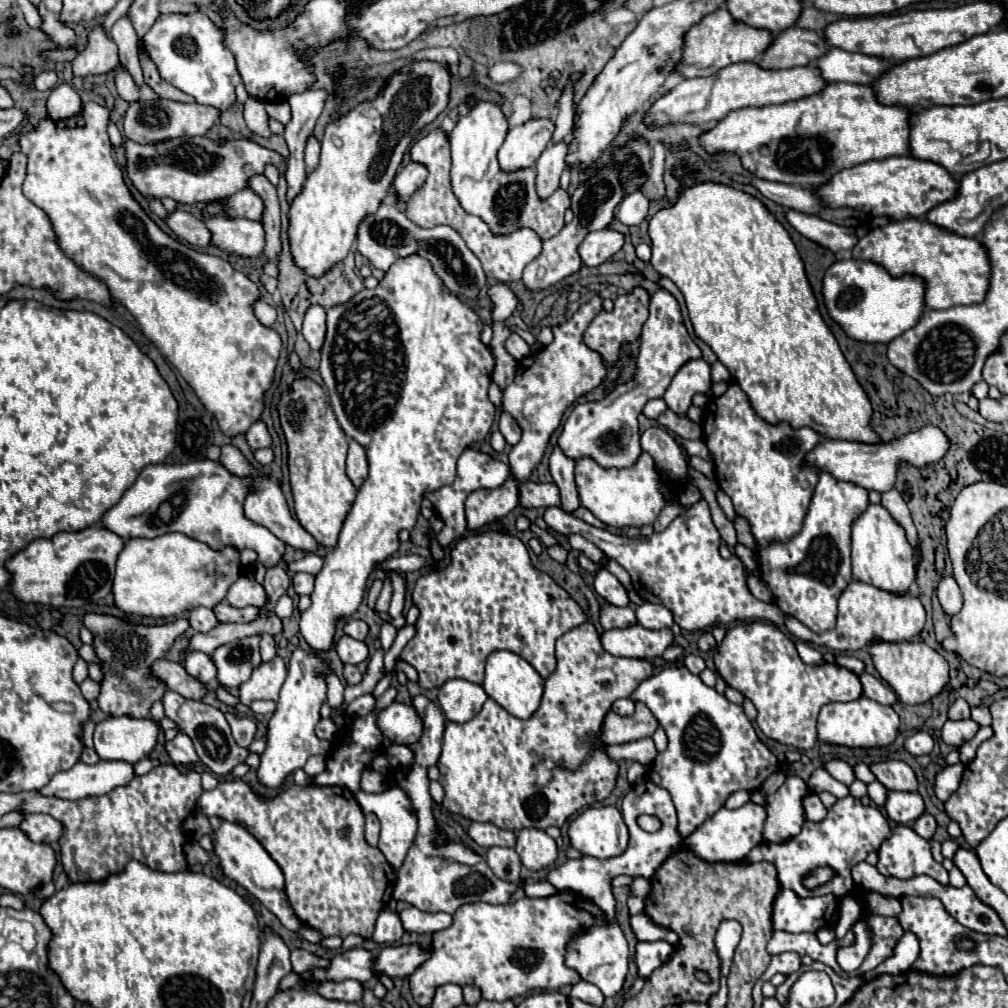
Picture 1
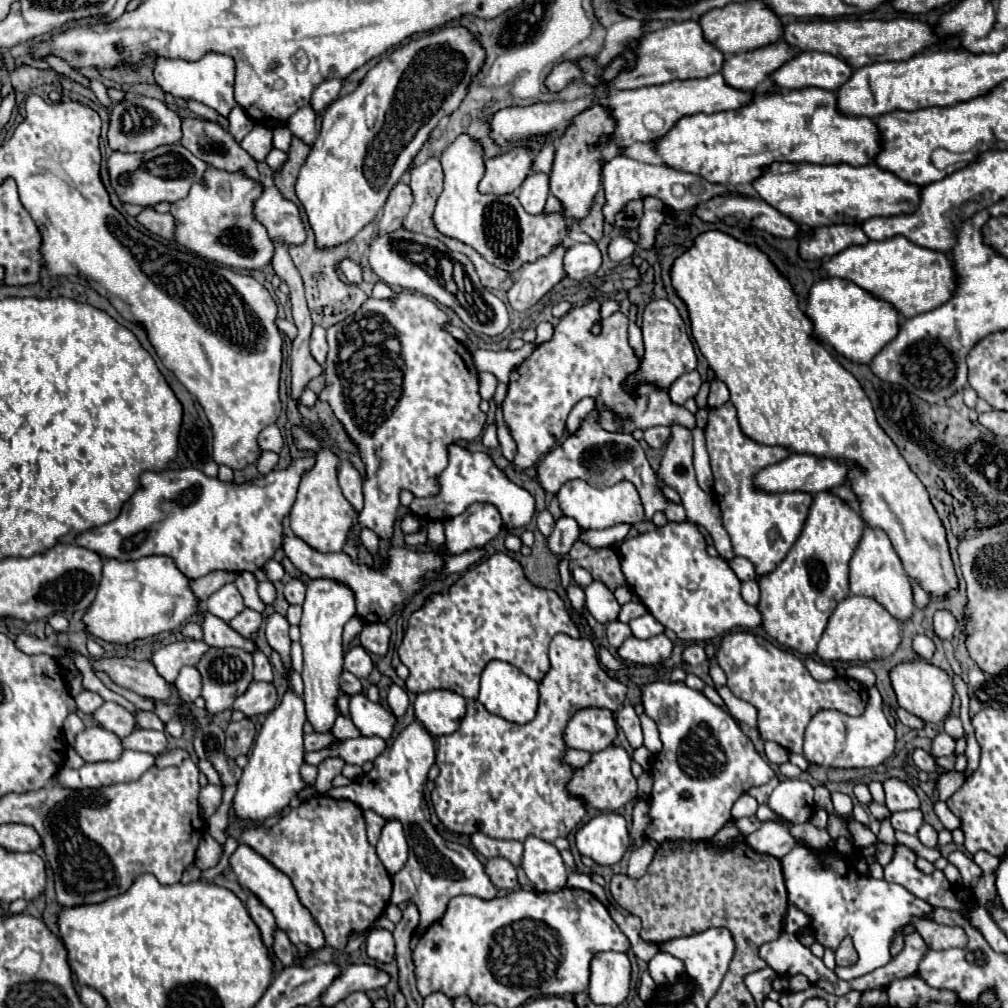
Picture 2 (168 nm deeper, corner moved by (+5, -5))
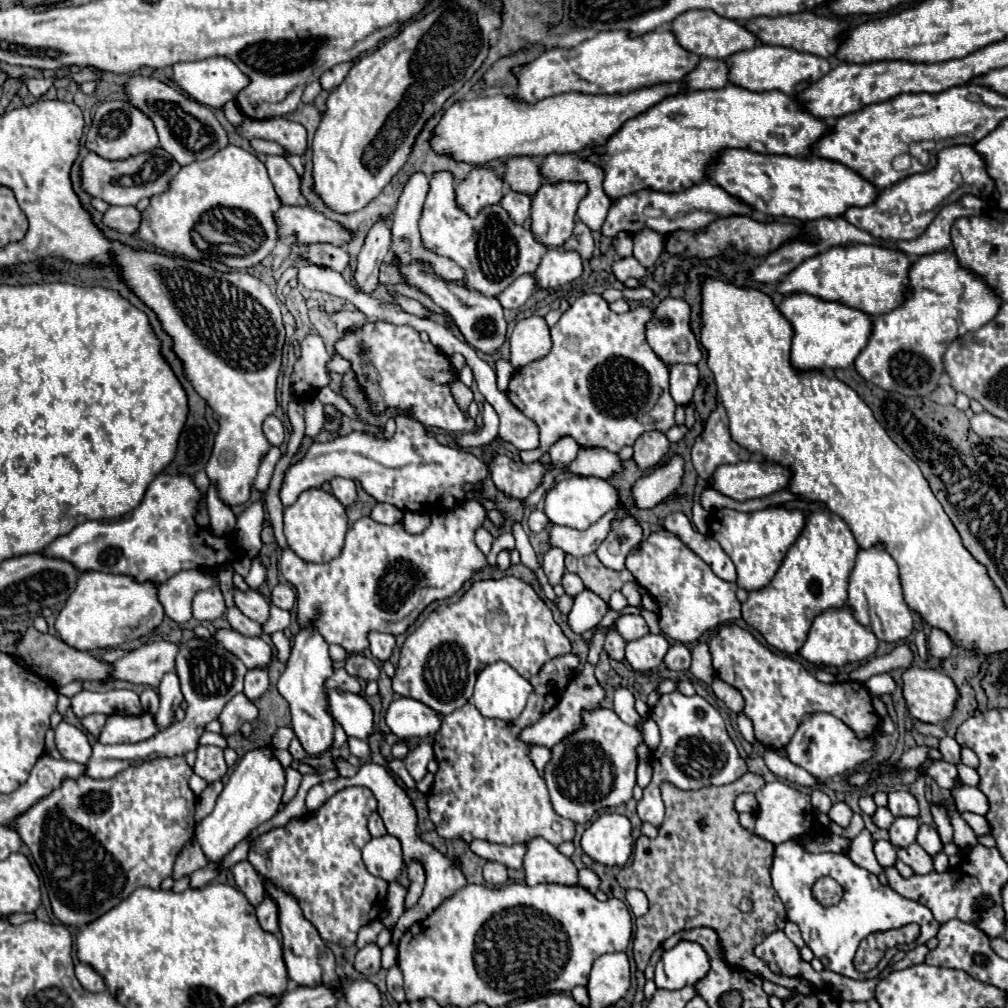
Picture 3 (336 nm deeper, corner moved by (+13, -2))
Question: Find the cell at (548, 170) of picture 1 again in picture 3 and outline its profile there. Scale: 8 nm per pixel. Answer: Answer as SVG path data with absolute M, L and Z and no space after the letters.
M508 191L502 197L500 205L508 211L512 221L516 221L516 225L524 225L524 221L530 217L530 197L524 195L524 193Z

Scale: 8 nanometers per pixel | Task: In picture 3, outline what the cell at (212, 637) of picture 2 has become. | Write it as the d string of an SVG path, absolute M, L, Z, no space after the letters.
M218 629L216 639L248 669L268 669L272 661L272 647L260 637L246 637L232 629Z

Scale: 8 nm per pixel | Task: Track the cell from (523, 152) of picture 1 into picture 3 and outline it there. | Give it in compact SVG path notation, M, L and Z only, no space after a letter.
M474 167L470 175L456 187L456 205L470 217L476 217L480 209L500 203L504 195L504 181L490 167Z

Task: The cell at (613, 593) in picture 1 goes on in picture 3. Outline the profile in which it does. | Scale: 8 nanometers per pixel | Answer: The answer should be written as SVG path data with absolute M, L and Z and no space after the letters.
M584 589L576 599L574 599L574 607L568 613L568 625L574 633L582 635L584 631L596 627L600 623L600 619L606 615L608 605L596 597L596 593Z

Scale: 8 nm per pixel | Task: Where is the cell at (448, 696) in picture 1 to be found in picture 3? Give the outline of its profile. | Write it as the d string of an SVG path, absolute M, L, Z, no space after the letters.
M400 697L392 701L384 719L388 729L400 739L432 737L440 729L440 715L410 697Z

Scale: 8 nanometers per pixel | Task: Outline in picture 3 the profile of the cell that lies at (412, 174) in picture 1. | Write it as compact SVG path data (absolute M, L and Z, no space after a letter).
M378 221L366 237L366 243L358 255L358 265L354 271L356 287L362 293L372 293L378 287L380 265L386 263L390 245L392 245L392 237L390 237L388 225L384 221Z

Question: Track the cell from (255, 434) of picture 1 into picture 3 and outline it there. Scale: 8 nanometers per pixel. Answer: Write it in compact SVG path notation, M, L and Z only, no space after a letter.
M270 415L264 421L264 433L266 433L266 437L268 437L268 441L272 445L282 445L282 441L284 441L284 427L282 427L282 421L276 415Z

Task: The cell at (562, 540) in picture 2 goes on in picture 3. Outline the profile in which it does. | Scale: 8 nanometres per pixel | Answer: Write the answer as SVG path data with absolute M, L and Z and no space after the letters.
M550 547L548 553L544 555L544 565L542 565L546 577L548 577L548 583L554 587L560 583L562 575L564 575L564 553L562 549L556 549L556 547Z

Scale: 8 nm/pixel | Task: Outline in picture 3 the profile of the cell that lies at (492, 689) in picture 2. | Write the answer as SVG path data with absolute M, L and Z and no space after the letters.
M498 661L478 675L472 701L484 717L514 721L526 707L530 693L532 685L508 663Z

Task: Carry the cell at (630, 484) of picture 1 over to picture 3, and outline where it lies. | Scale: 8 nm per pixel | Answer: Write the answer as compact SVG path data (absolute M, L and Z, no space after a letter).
M572 475L572 477L558 479L544 497L544 513L550 519L550 523L572 527L572 529L588 529L588 525L596 523L604 513L608 513L616 505L618 505L616 489L598 477Z

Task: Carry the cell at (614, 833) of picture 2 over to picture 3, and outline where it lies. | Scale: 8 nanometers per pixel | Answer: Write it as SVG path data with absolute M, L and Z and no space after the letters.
M604 813L582 835L582 849L596 863L624 867L632 855L632 825L626 815Z

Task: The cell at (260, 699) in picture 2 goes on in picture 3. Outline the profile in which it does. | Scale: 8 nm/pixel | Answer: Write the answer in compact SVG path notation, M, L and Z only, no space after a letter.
M238 693L232 701L228 701L228 705L224 705L218 721L222 725L222 735L234 735L240 731L242 723L246 721L254 721L258 717L258 709L252 701L248 701L244 697L244 693Z

